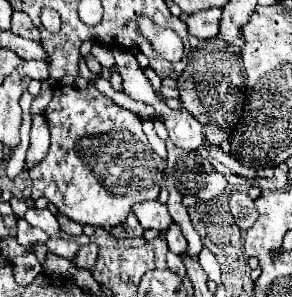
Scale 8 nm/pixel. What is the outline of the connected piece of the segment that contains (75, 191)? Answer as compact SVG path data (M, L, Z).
M88 84L88 88L84 90L78 90L74 86L54 88L44 118L50 126L52 142L46 158L30 170L30 178L34 182L32 200L44 196L64 216L68 216L78 224L112 228L126 220L134 204L158 198L164 160L152 150L150 142L142 132L142 120L136 114L114 104L110 98L100 94L92 84Z

